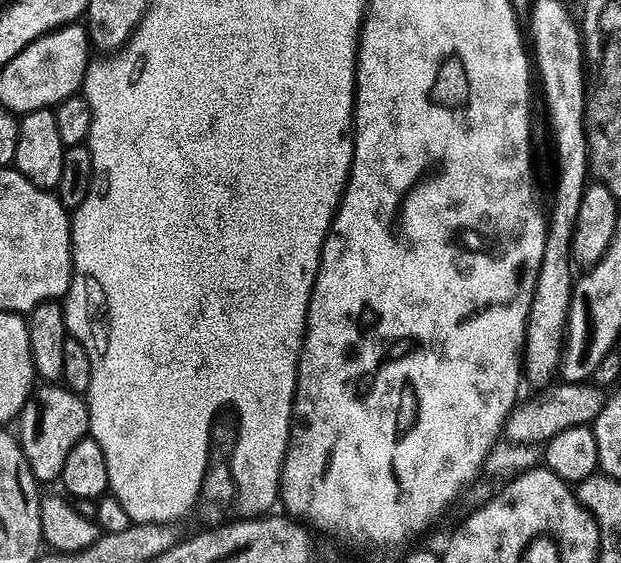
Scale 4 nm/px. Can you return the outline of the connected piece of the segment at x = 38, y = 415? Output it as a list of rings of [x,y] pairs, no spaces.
[[[63,386],[37,387],[18,417],[19,424],[20,446],[30,462],[30,470],[44,486],[60,480],[62,470],[66,470],[66,458],[70,458],[74,446],[85,440],[90,432],[87,403]]]

